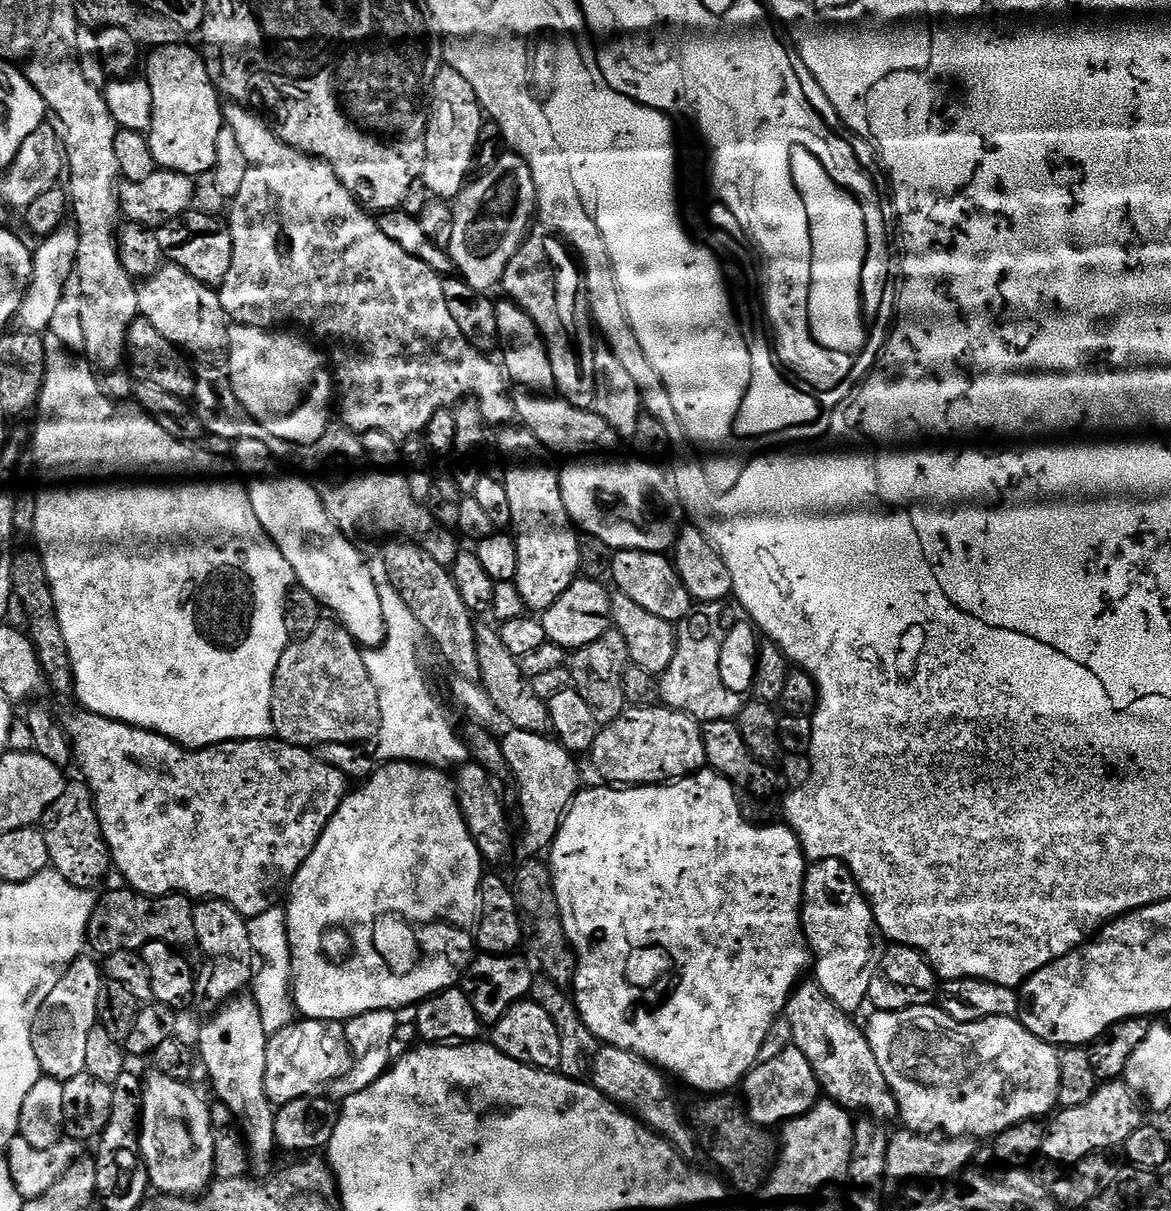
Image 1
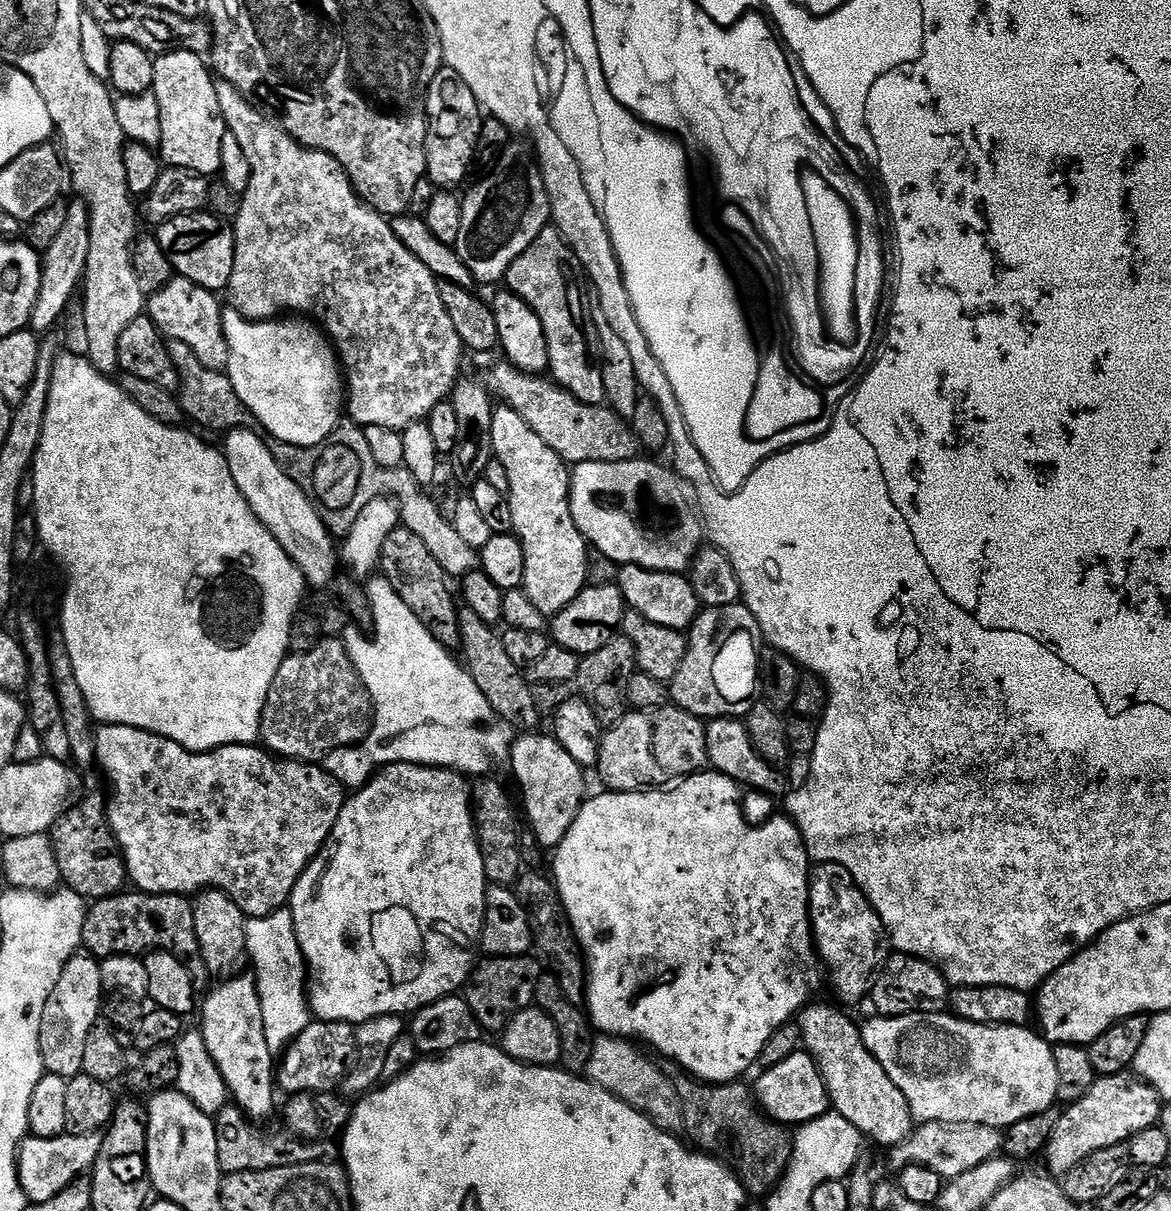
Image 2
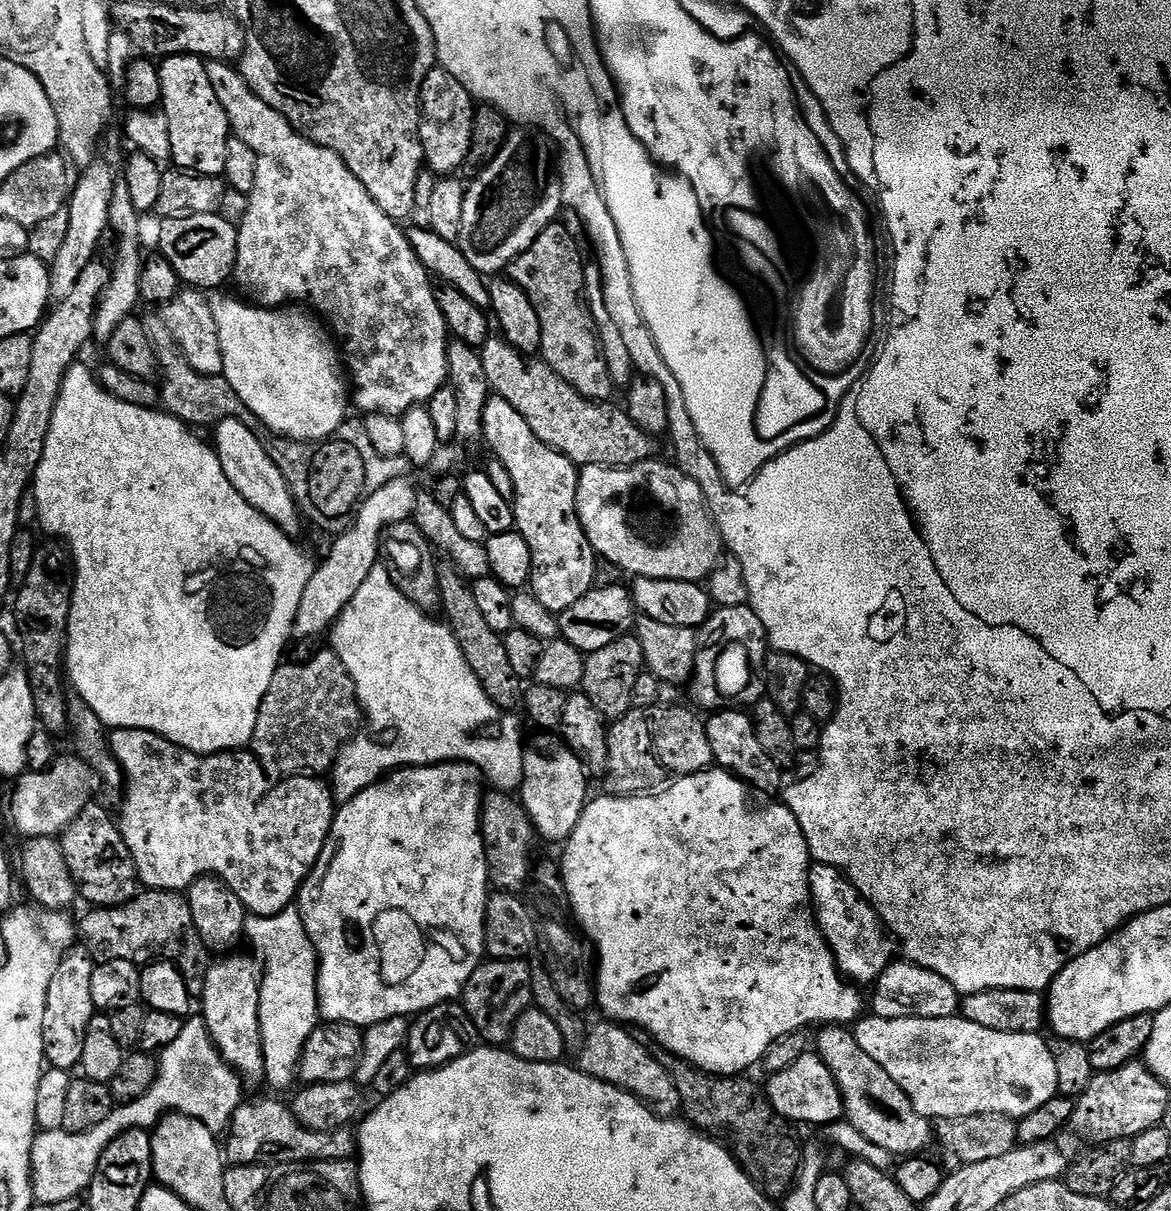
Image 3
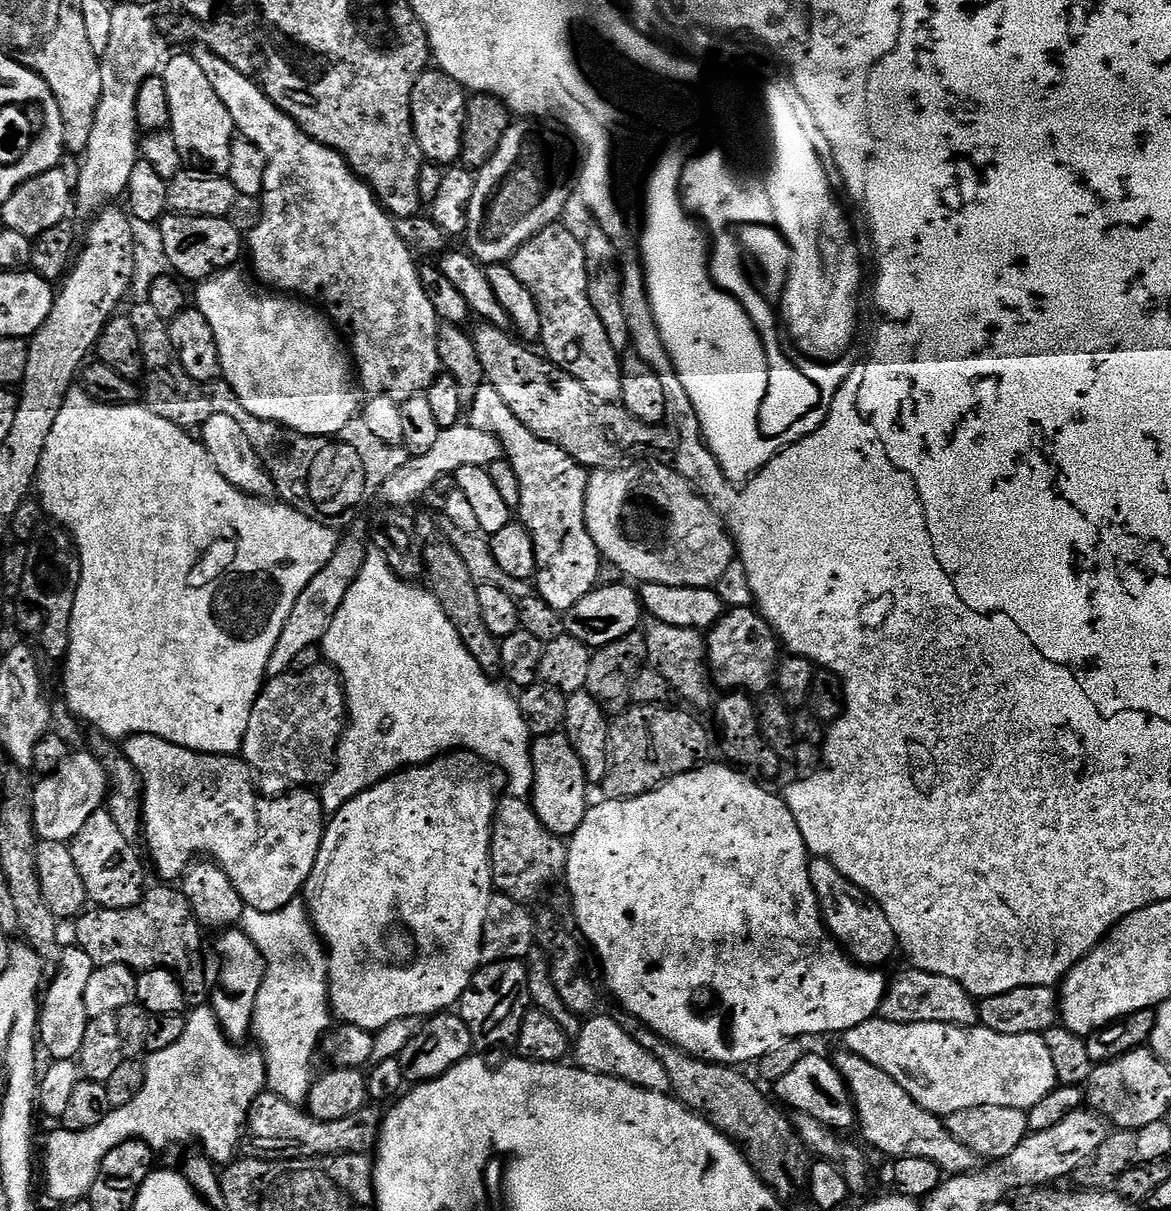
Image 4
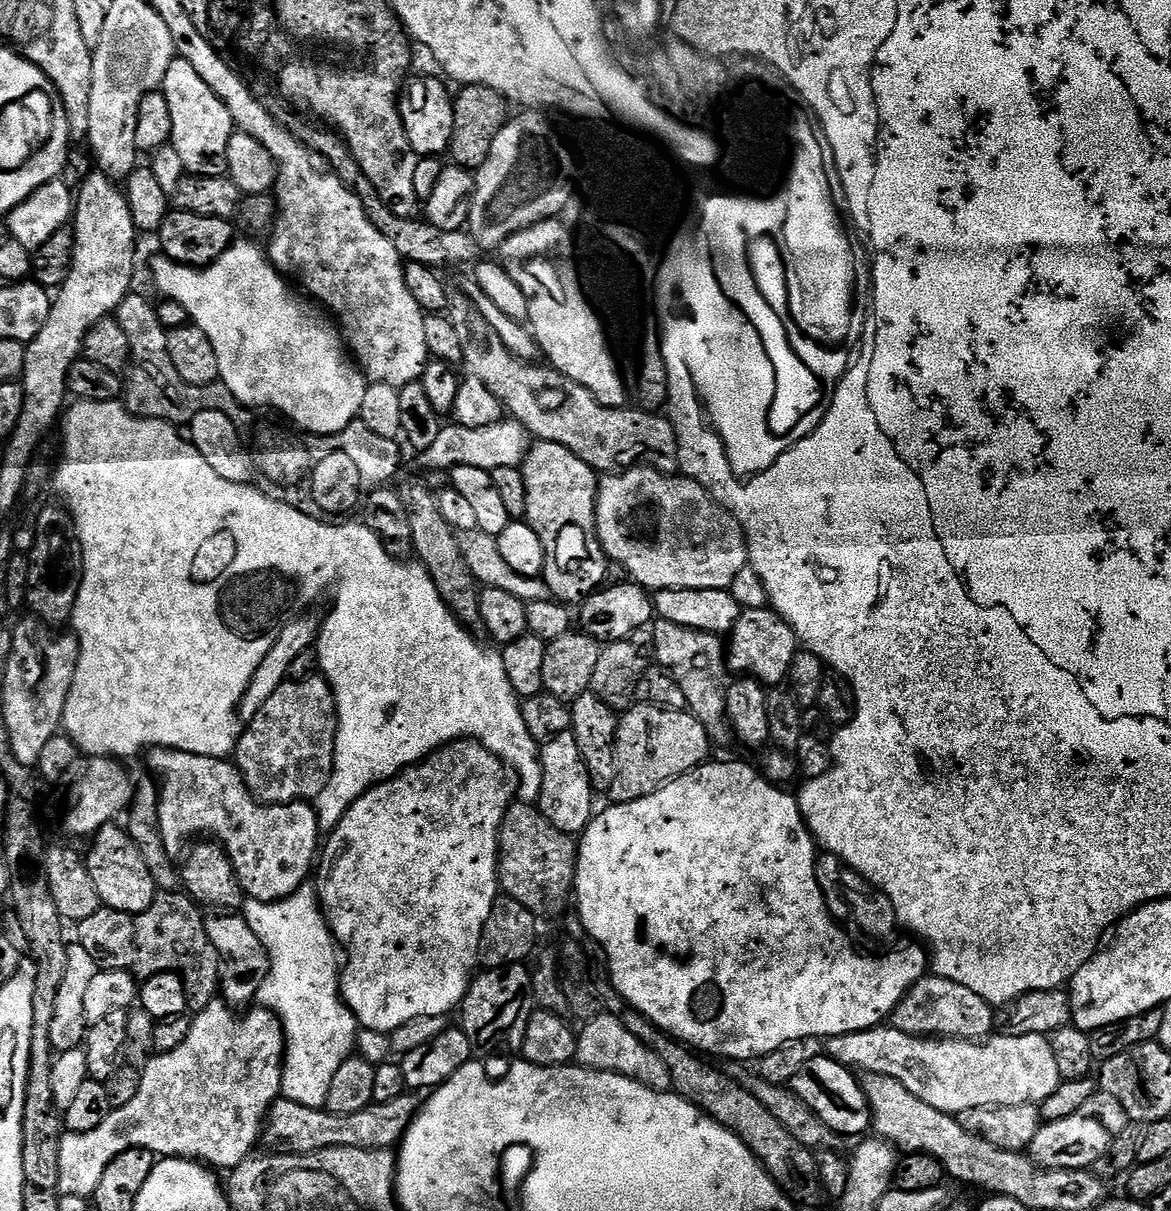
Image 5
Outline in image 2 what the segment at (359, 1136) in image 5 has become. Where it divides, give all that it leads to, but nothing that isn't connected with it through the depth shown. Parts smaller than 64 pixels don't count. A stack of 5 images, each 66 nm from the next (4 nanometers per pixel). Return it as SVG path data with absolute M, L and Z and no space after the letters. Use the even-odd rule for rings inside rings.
M229 1106L216 1113L216 1137L218 1138L218 1166L221 1173L233 1176L239 1172L257 1172L258 1170L270 1170L271 1168L281 1168L282 1166L298 1166L299 1164L319 1164L325 1157L332 1158L337 1155L338 1148L335 1143L321 1143L319 1140L299 1140L296 1136L287 1131L264 1132L263 1127L257 1126L235 1106Z

